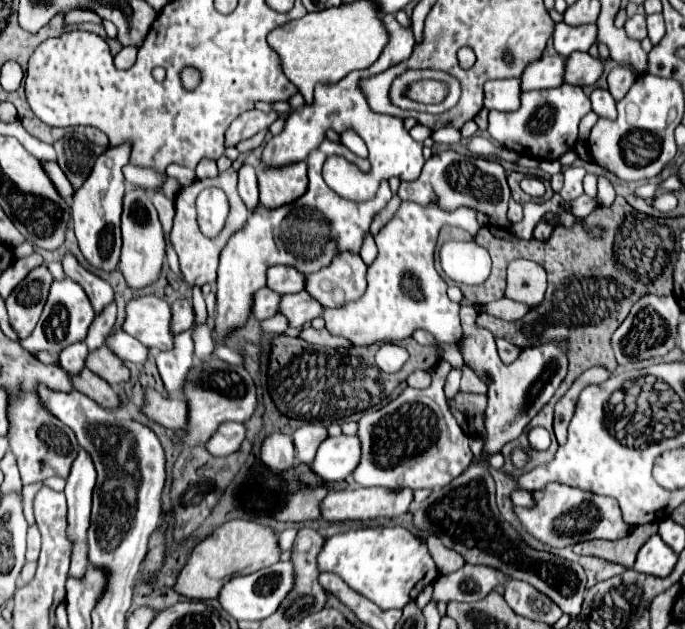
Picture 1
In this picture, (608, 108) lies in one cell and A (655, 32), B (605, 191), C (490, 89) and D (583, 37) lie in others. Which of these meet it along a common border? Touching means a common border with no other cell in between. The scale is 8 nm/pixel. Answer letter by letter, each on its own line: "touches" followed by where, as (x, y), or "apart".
A: apart
B: apart
C: apart
D: apart

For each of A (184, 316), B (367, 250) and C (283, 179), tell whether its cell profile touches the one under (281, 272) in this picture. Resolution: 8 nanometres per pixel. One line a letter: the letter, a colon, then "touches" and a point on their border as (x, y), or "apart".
A: apart
B: apart
C: apart

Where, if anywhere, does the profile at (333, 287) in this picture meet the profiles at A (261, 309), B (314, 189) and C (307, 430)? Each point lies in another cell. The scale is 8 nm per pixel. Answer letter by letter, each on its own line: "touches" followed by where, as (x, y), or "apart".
A: apart
B: touches (332, 258)
C: apart

